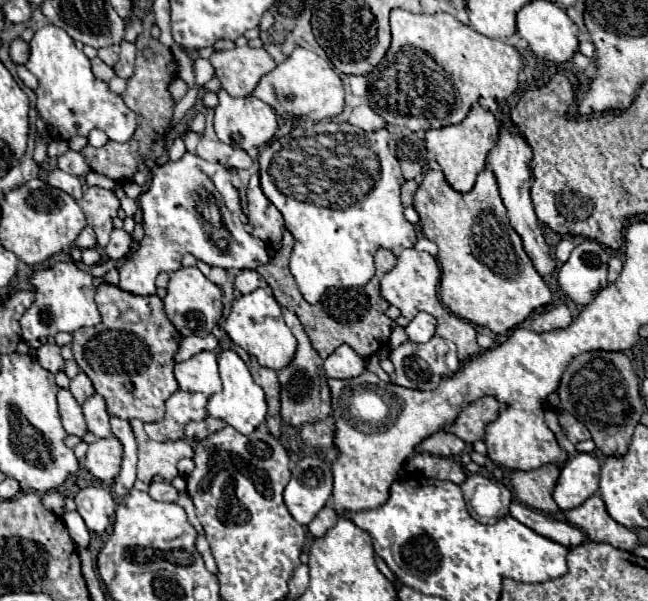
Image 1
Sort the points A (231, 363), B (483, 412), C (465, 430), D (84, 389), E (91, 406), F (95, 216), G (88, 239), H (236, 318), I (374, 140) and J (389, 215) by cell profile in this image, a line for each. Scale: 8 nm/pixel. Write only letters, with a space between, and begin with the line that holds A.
A
B C
D
E
F
G
H
I J

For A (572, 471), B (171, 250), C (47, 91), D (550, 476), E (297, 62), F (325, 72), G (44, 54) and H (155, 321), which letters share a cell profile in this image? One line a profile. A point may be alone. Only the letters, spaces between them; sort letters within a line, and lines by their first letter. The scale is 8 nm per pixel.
A
B
C G
D
E F
H

